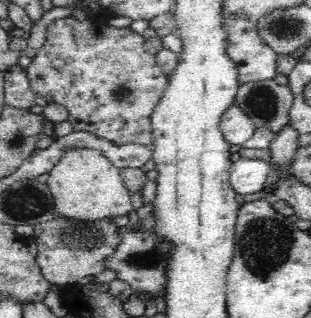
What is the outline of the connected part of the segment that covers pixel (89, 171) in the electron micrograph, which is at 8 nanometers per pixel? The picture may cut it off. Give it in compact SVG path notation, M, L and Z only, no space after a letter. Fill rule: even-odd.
M89 146L68 147L48 173L48 188L54 197L56 216L93 222L111 215L126 215L137 206L123 183L120 170L101 150Z

